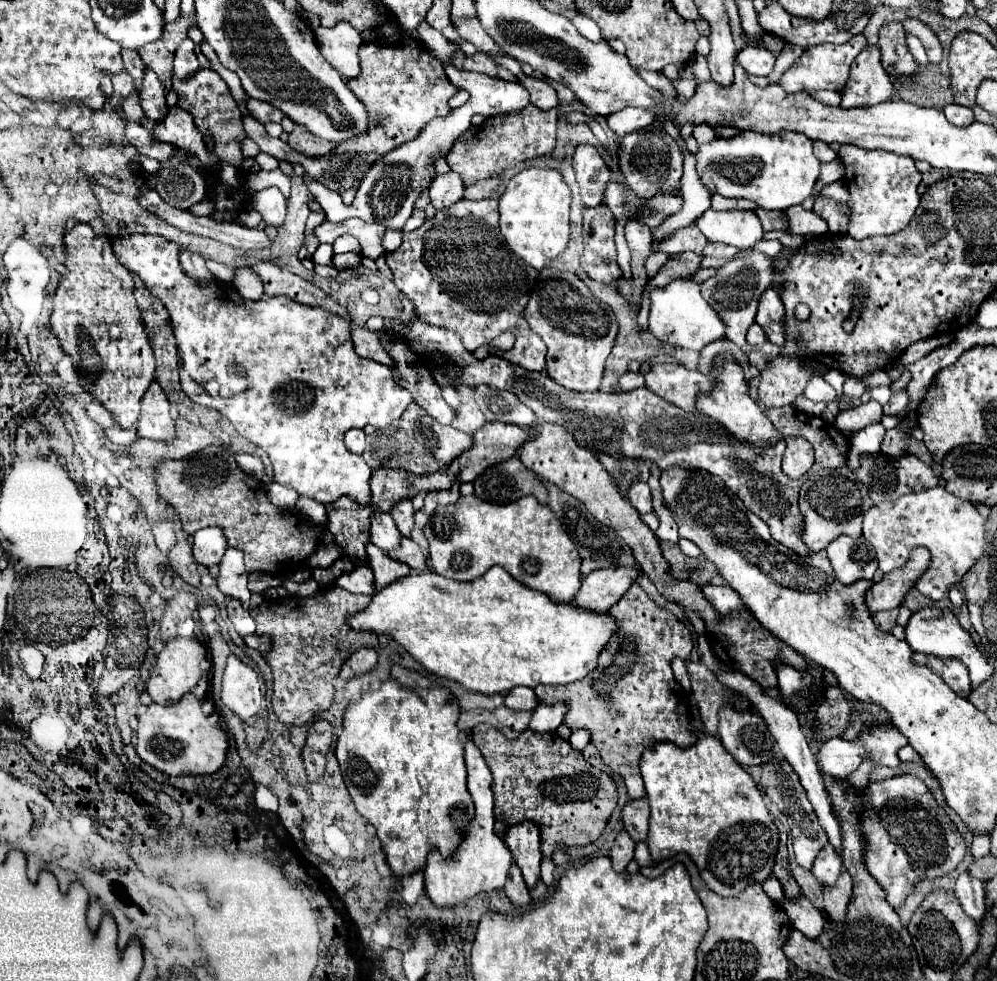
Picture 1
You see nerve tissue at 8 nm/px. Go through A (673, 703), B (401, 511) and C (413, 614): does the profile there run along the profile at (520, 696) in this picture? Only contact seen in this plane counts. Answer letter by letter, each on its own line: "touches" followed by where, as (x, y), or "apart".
A: touches (536, 695)
B: apart
C: touches (519, 686)

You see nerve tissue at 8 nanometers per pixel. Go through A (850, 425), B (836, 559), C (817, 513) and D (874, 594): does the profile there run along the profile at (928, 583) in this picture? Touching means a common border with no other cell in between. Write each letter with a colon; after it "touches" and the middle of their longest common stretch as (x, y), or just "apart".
A: apart
B: touches (873, 552)
C: touches (862, 519)
D: touches (908, 558)

